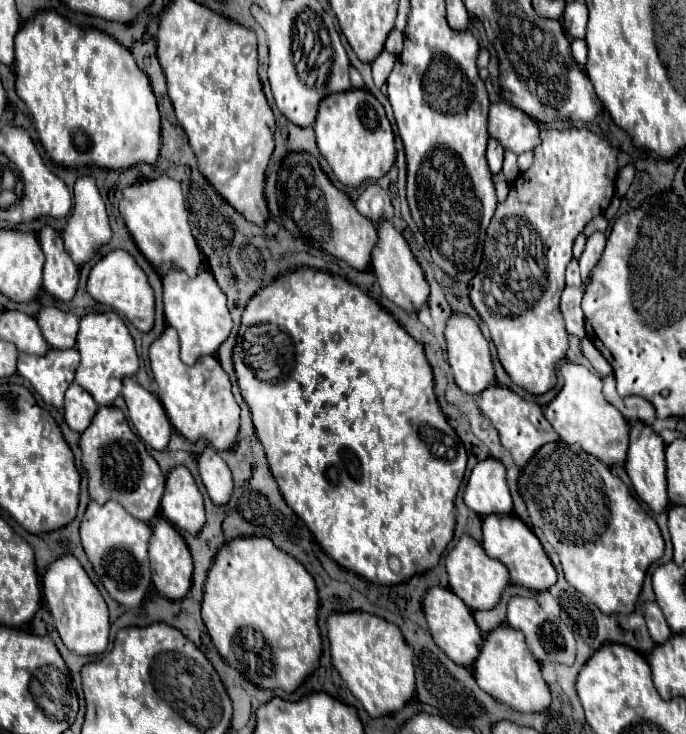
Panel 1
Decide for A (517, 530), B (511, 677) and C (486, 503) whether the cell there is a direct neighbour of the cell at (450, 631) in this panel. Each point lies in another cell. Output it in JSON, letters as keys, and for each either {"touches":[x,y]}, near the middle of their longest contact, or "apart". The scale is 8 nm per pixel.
{"A":"apart","B":{"touches":[479,651]},"C":"apart"}

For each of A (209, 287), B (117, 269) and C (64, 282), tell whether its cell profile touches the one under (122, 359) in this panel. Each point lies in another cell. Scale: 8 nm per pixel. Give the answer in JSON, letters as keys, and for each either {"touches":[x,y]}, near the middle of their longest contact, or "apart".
{"A":"apart","B":{"touches":[119,314]},"C":"apart"}

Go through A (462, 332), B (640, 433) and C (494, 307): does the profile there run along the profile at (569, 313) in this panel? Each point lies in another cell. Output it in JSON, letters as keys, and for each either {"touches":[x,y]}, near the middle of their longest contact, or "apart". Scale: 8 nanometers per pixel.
{"A":"apart","B":"apart","C":{"touches":[561,312]}}

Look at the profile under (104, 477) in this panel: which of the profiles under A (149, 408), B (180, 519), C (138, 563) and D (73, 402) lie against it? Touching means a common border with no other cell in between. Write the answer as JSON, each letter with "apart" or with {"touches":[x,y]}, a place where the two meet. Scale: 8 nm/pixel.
{"A":{"touches":[136,432]},"B":{"touches":[162,494]},"C":{"touches":[123,508]},"D":{"touches":[91,421]}}

